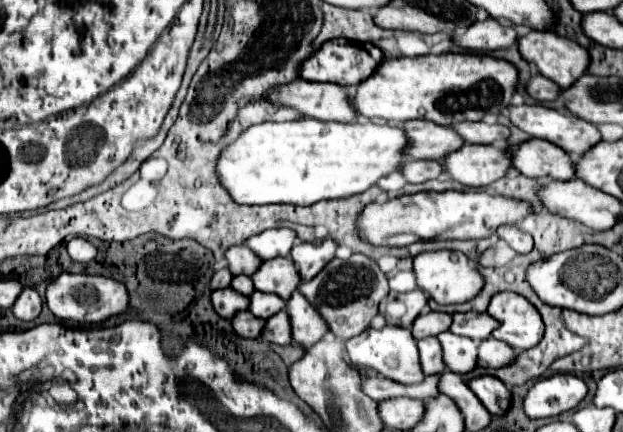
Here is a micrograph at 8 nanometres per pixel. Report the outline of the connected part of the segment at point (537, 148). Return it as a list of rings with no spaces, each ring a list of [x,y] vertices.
[[[530,139],[518,149],[510,149],[514,155],[514,167],[534,179],[552,179],[552,181],[572,181],[574,179],[574,161],[558,145],[546,143],[542,139]]]

